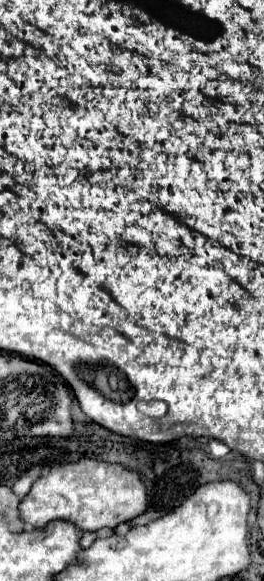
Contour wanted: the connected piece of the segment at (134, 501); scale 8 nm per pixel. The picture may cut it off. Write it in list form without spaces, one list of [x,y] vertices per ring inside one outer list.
[[[80,459],[78,463],[56,465],[50,475],[36,479],[30,493],[20,501],[20,519],[34,529],[42,529],[46,523],[62,519],[74,523],[80,531],[100,531],[104,527],[114,529],[142,515],[146,507],[146,487],[136,473],[130,473],[122,465]]]

